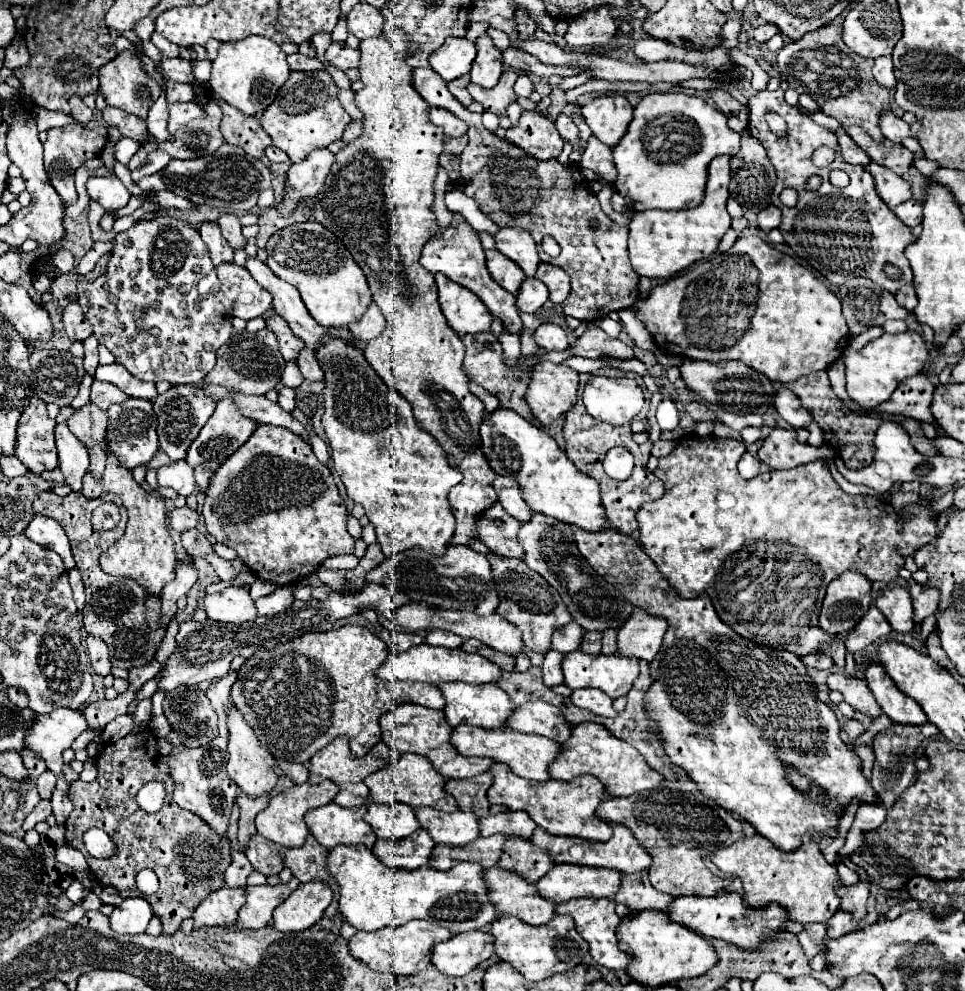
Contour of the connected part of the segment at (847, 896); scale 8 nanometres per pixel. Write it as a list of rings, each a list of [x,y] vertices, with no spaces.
[[[858,881],[856,885],[842,885],[838,889],[838,897],[842,899],[842,909],[850,911],[856,921],[862,921],[866,915],[866,901],[870,893],[870,881]]]

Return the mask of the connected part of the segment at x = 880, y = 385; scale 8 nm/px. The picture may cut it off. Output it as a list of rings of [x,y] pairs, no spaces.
[[[906,331],[898,335],[884,333],[882,337],[864,345],[860,351],[844,353],[848,395],[860,407],[866,407],[866,409],[876,407],[892,397],[898,383],[902,383],[906,377],[918,375],[926,363],[928,363],[928,349],[924,339],[918,333],[914,331]]]

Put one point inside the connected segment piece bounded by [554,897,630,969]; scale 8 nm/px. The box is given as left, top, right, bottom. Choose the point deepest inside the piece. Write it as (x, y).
(596, 920)

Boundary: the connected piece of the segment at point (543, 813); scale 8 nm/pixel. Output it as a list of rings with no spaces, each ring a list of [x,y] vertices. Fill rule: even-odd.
[[[492,763],[488,769],[494,775],[494,785],[488,789],[488,801],[506,805],[508,811],[526,811],[536,825],[554,835],[570,835],[582,837],[590,841],[606,841],[610,839],[610,825],[598,817],[594,817],[594,809],[600,805],[604,789],[596,777],[584,775],[572,781],[556,781],[548,779],[546,783],[526,781],[502,763]]]

